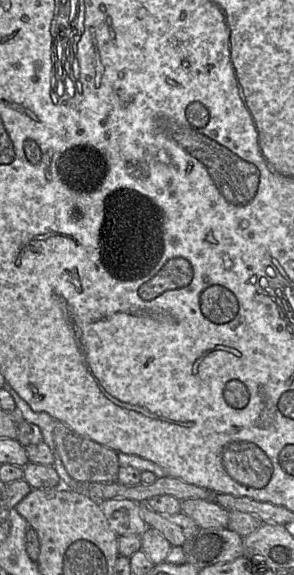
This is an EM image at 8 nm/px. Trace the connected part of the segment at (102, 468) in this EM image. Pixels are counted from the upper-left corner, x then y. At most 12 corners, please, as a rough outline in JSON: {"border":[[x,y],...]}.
{"border":[[60,421],[53,438],[72,479],[117,482],[117,452]]}

